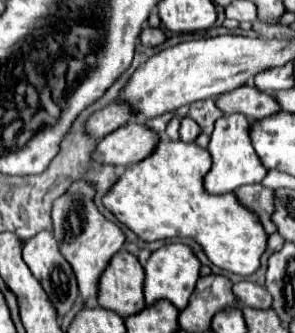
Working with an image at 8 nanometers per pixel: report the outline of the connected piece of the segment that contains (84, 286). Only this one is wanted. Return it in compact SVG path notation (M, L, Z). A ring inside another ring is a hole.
M75 181L73 187L69 187L69 193L59 197L53 203L53 235L59 243L61 255L69 261L73 267L73 273L79 283L79 291L83 297L83 305L87 305L89 297L97 297L99 293L99 279L103 271L107 269L111 257L121 249L125 235L123 231L107 221L93 203L93 187L85 181Z

